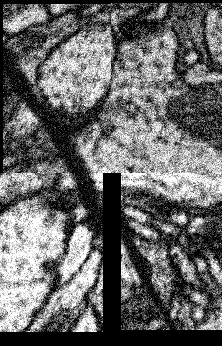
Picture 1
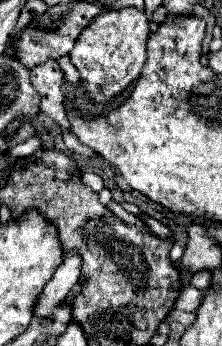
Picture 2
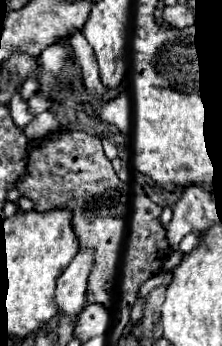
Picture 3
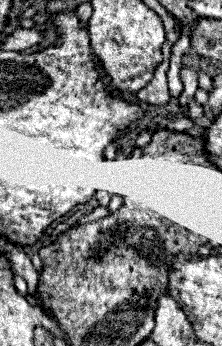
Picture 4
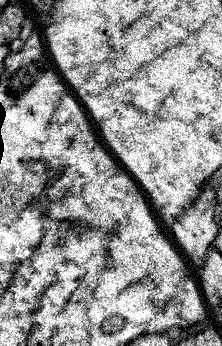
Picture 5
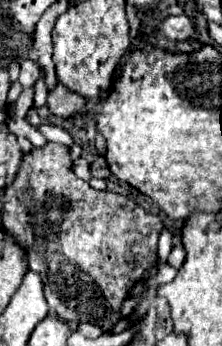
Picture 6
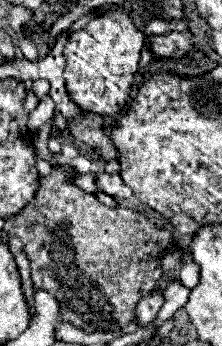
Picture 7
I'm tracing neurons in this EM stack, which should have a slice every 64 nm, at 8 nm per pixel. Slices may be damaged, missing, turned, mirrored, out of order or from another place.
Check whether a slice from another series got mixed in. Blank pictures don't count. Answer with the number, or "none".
5

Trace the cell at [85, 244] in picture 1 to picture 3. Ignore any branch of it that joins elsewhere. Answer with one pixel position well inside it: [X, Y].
[70, 290]

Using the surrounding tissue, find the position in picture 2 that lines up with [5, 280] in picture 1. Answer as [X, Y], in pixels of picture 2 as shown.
[6, 280]

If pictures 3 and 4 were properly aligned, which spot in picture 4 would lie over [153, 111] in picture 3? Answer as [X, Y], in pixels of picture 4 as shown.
[51, 122]

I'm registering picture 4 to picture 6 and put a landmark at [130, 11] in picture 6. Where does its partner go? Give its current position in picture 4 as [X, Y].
[86, 10]

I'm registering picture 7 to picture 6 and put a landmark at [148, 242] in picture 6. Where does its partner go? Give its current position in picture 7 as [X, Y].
[163, 257]

